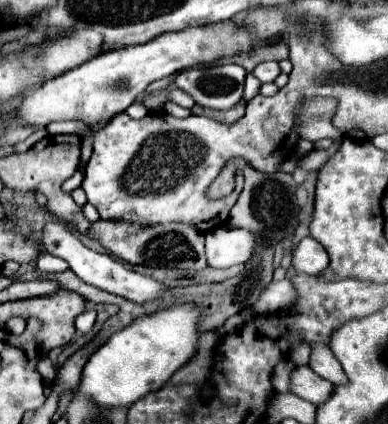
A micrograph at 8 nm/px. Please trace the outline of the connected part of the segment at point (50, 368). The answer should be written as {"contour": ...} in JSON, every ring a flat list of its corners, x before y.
{"contour":[[42,354,40,360,38,360,38,374,42,376,42,380,46,384,52,384,52,380,56,376,56,368,54,368,54,364,50,362,50,358,46,354]]}

